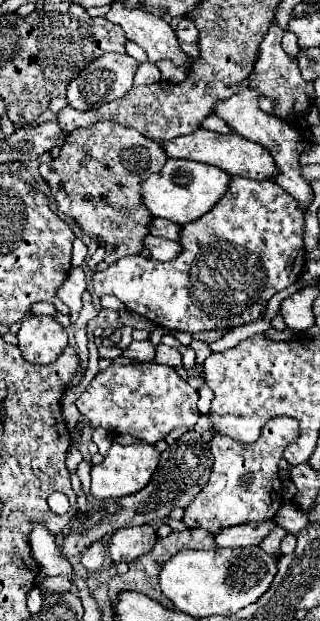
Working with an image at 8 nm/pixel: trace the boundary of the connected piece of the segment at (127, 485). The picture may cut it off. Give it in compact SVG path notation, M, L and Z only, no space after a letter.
M113 443L105 459L99 465L91 467L91 495L97 499L133 495L149 483L157 463L159 463L159 453L155 453L153 445L149 443L139 443L139 445L129 445L129 447Z

